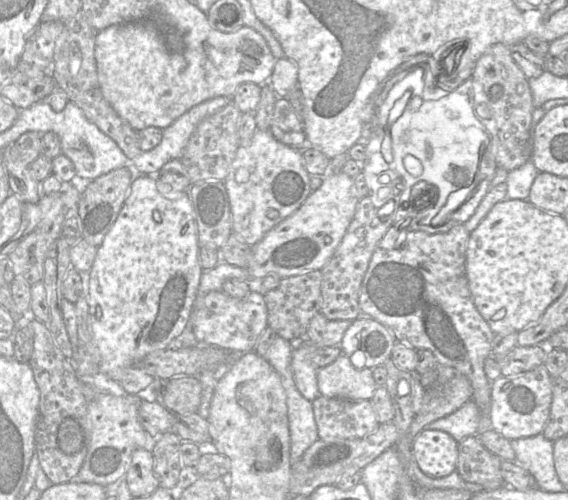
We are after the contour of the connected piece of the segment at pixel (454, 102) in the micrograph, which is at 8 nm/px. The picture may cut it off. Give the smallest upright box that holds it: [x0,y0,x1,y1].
[362,68,490,215]

